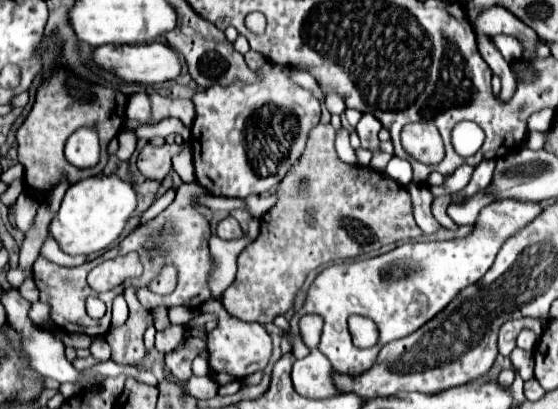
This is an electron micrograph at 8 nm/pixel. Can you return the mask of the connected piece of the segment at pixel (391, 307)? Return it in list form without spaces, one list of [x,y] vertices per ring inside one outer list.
[[[513,199],[495,201],[481,209],[481,215],[477,217],[477,223],[469,235],[461,239],[405,243],[373,259],[337,263],[323,269],[311,283],[303,307],[289,321],[293,355],[303,359],[309,353],[307,345],[299,337],[297,321],[305,313],[319,313],[325,319],[319,351],[331,361],[333,369],[345,375],[361,375],[363,371],[369,371],[369,367],[373,367],[377,361],[381,345],[373,345],[369,349],[355,347],[347,329],[349,315],[369,317],[379,327],[379,331],[383,331],[383,345],[417,331],[439,311],[443,311],[461,289],[477,283],[493,265],[497,251],[503,247],[503,241],[521,231],[521,227],[533,221],[539,213],[541,207],[537,203],[523,203]]]

